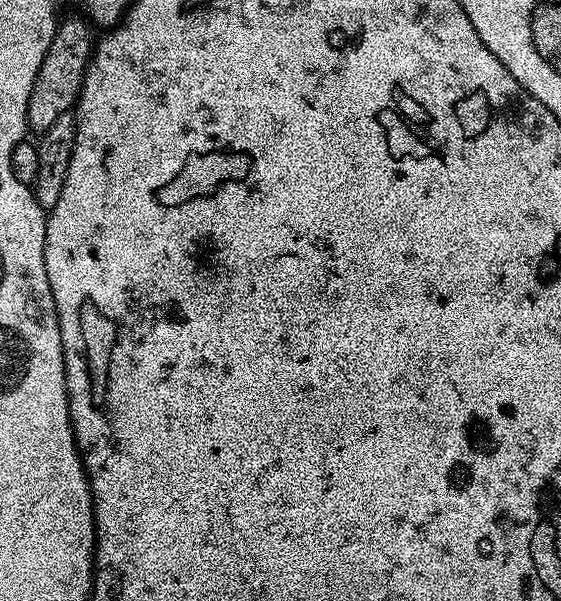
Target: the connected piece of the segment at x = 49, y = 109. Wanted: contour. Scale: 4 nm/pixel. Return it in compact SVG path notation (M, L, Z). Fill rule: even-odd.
M84 19L59 20L54 37L50 41L50 49L46 49L42 69L38 69L38 77L30 89L28 125L33 132L43 133L50 129L58 117L75 108L76 101L80 98L80 87L84 83L84 75L88 72L88 63L94 50L93 28L89 20Z

